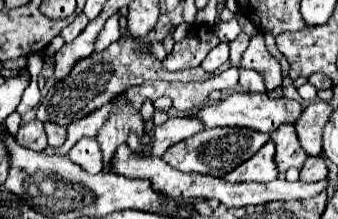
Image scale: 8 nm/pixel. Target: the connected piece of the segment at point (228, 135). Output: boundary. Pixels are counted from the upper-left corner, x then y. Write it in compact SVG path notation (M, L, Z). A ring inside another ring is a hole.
M247 127L203 129L199 135L193 135L189 139L183 139L183 141L171 145L163 153L161 159L179 171L193 171L193 173L203 173L203 175L211 175L211 177L223 177L225 173L239 167L243 161L251 159L267 141L269 141L269 135L251 131Z

